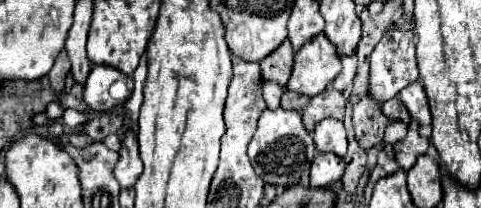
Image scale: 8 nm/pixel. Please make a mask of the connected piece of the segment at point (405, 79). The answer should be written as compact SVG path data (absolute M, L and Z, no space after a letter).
M392 29L388 31L370 57L370 95L384 103L390 97L396 97L404 87L414 83L418 79L416 69L416 55L414 55L414 33L412 31L400 31Z

